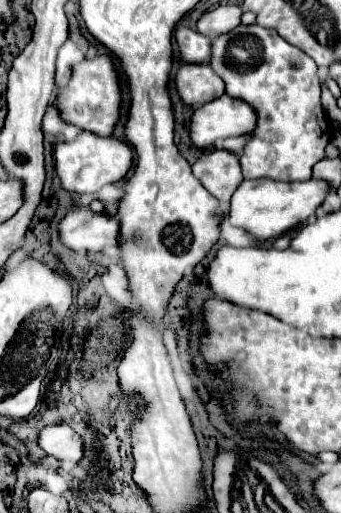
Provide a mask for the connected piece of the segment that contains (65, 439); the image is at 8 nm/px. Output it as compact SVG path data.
M66 423L44 427L38 443L46 455L60 461L70 459L72 463L78 463L84 457L84 439Z

